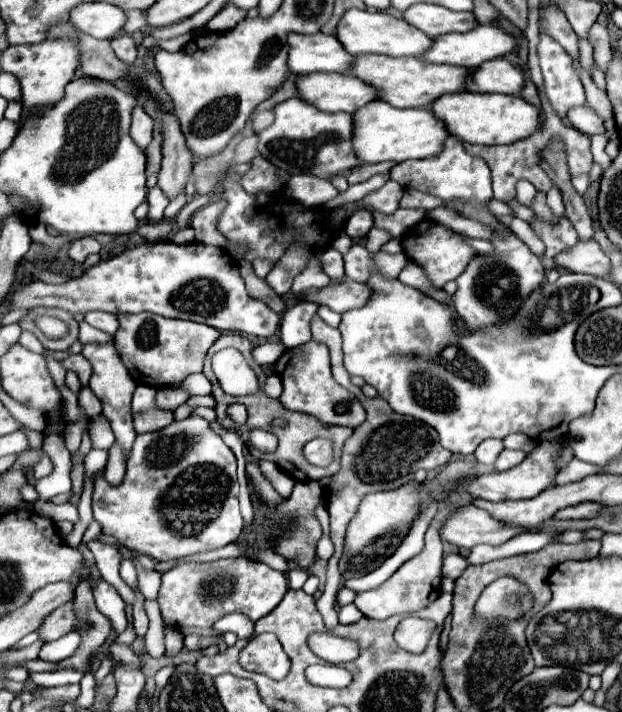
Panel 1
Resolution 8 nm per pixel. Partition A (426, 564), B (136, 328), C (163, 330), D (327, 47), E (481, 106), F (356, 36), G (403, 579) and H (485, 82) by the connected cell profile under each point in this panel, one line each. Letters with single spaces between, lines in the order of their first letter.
A G
B C
D
E
F
H

